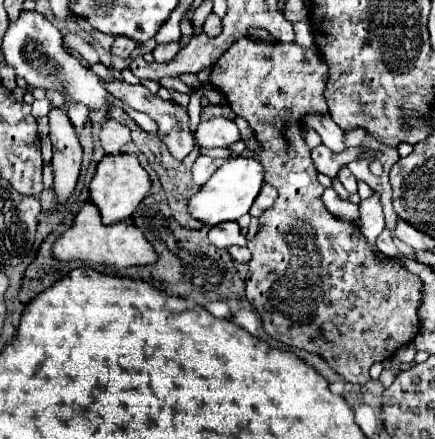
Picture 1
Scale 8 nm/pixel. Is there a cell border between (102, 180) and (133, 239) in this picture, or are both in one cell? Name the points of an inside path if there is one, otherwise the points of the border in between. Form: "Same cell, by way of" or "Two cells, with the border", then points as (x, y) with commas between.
Two cells, with the border (90, 201), (99, 209), (103, 224), (109, 225), (121, 220), (130, 220)

